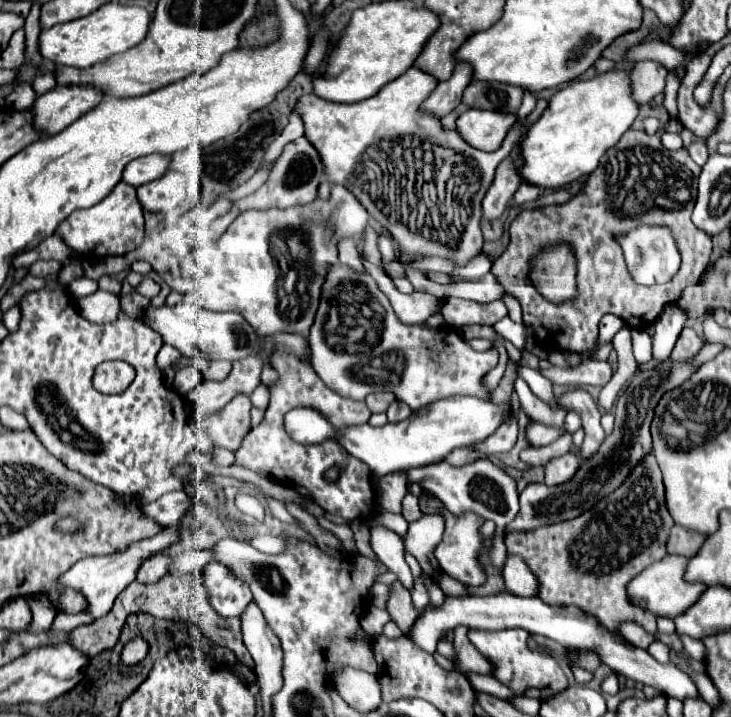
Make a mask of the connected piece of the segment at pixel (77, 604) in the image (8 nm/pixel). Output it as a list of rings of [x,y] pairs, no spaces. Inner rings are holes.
[[[64,591],[60,593],[60,609],[64,613],[80,613],[86,609],[86,601],[76,591]]]

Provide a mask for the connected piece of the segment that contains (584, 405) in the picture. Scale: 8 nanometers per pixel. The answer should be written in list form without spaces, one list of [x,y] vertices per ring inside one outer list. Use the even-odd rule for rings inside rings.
[[[572,389],[560,395],[556,399],[558,407],[564,407],[568,411],[576,411],[582,417],[582,425],[586,431],[584,443],[582,443],[582,457],[590,457],[592,453],[598,451],[602,439],[604,439],[604,429],[600,425],[600,409],[594,397],[586,389]]]

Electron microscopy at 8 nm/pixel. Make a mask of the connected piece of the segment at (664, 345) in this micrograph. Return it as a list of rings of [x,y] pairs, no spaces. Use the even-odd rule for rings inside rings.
[[[672,301],[668,305],[664,305],[662,313],[658,315],[658,319],[654,321],[654,359],[668,359],[672,349],[674,349],[674,343],[682,331],[682,327],[686,325],[688,321],[688,311],[678,303],[678,301]]]

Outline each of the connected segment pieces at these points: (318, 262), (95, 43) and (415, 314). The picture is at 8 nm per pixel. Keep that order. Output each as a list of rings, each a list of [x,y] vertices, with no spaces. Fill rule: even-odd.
[[[332,185],[330,197],[296,205],[288,209],[266,209],[266,211],[248,211],[240,213],[226,233],[204,249],[196,249],[182,273],[192,279],[196,285],[196,303],[210,311],[236,311],[240,313],[258,335],[270,335],[276,331],[308,335],[316,309],[320,305],[320,289],[324,285],[324,275],[332,265],[338,265],[338,241],[344,237],[362,235],[368,223],[368,211],[360,201],[342,185]],[[274,229],[308,229],[312,255],[312,279],[308,285],[308,297],[304,297],[304,311],[282,311],[278,297],[280,269],[276,259],[270,253],[270,235]]]
[[[106,3],[82,19],[60,23],[48,31],[42,31],[40,53],[42,57],[52,59],[56,65],[84,69],[108,59],[110,55],[124,53],[132,49],[132,45],[138,45],[140,41],[144,41],[150,29],[150,21],[152,21],[152,13],[148,13],[144,7]]]
[[[364,261],[364,265],[366,265],[368,273],[376,279],[378,287],[390,299],[390,303],[392,303],[392,307],[394,307],[394,311],[396,311],[396,315],[398,315],[398,319],[402,323],[408,323],[408,325],[422,323],[422,321],[426,321],[434,313],[434,309],[436,309],[436,297],[432,297],[428,293],[418,293],[418,291],[412,293],[412,295],[400,293],[394,287],[392,279],[380,267],[376,267],[376,265],[368,263],[368,261]]]

